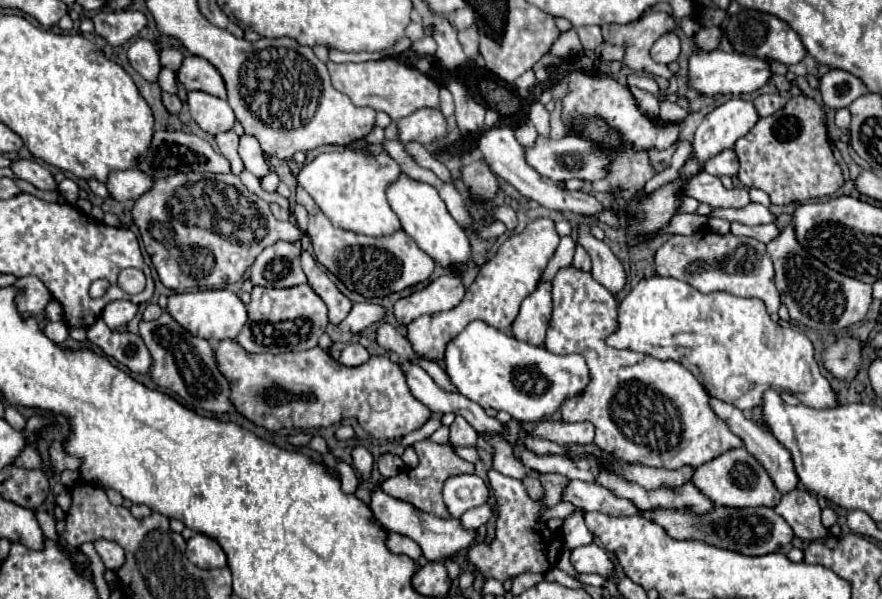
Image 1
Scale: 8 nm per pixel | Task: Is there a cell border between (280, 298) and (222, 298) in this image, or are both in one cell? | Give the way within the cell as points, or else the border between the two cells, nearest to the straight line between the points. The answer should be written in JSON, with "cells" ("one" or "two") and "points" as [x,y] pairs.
{"cells":"two","points":[[236,339],[237,335],[239,335],[239,333],[241,332],[243,325],[245,325],[248,319],[246,306]]}

